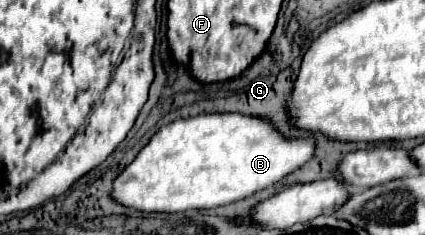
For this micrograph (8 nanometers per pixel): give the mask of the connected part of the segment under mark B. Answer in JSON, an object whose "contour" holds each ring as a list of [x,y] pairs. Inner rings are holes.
{"contour":[[[239,113],[197,115],[161,127],[113,181],[111,199],[143,213],[211,209],[275,185],[313,157],[313,139],[283,139],[267,121]]]}

